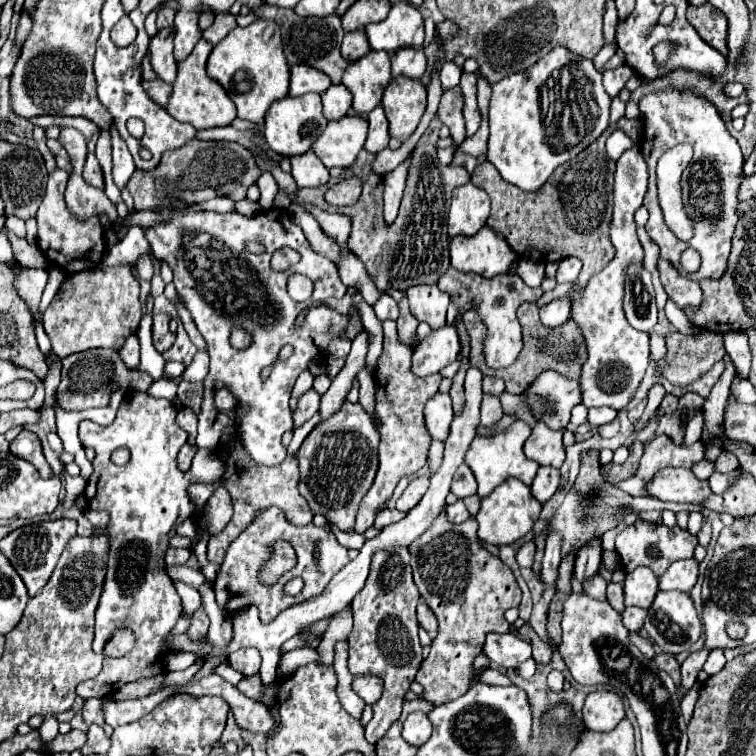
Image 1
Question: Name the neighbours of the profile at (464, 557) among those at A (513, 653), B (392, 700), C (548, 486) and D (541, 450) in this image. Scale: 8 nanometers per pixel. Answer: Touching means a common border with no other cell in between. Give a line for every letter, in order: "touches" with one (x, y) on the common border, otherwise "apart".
A: touches (492, 632)
B: touches (411, 574)
C: apart
D: apart

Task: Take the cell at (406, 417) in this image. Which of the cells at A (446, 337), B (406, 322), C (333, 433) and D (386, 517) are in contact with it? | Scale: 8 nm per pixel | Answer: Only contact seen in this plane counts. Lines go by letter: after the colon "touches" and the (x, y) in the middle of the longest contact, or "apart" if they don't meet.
A: touches (412, 371)
B: touches (399, 335)
C: touches (375, 473)
D: touches (377, 515)

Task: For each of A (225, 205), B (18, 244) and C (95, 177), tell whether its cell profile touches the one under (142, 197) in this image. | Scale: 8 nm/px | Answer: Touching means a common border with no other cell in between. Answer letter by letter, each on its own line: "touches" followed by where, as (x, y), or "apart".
A: touches (214, 197)
B: apart
C: apart

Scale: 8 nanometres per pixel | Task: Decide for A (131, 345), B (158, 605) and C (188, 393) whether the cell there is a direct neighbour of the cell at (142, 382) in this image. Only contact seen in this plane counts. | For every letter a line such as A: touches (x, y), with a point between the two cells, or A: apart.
A: touches (124, 362)
B: touches (136, 390)
C: apart

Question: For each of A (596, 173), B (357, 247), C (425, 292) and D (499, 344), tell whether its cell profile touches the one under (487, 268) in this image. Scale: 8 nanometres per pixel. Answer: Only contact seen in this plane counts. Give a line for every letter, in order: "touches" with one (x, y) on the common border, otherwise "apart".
A: touches (504, 239)
B: touches (449, 252)
C: apart
D: touches (477, 274)

